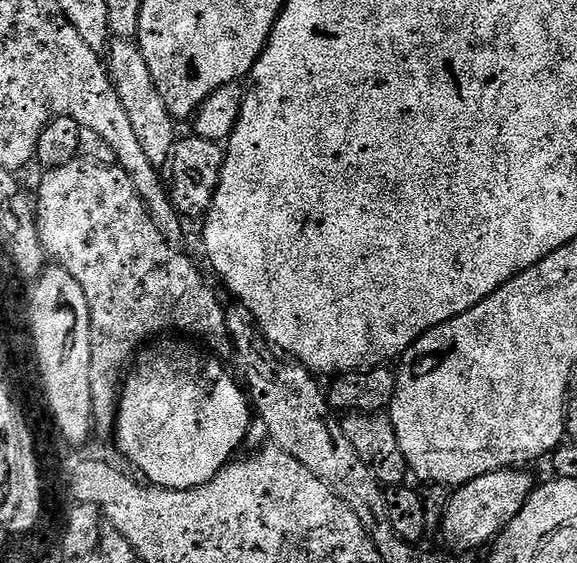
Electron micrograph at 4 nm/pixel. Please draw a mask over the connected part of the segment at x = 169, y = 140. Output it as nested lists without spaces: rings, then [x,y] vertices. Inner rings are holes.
[[[117,38],[106,51],[108,77],[112,79],[118,92],[118,100],[122,108],[126,108],[126,116],[130,116],[130,128],[138,135],[146,156],[157,166],[163,167],[173,157],[173,150],[178,141],[177,123],[166,108],[166,100],[162,100],[162,92],[154,84],[154,76],[150,76],[150,68],[146,64],[146,56],[142,56],[139,45],[135,41]]]

